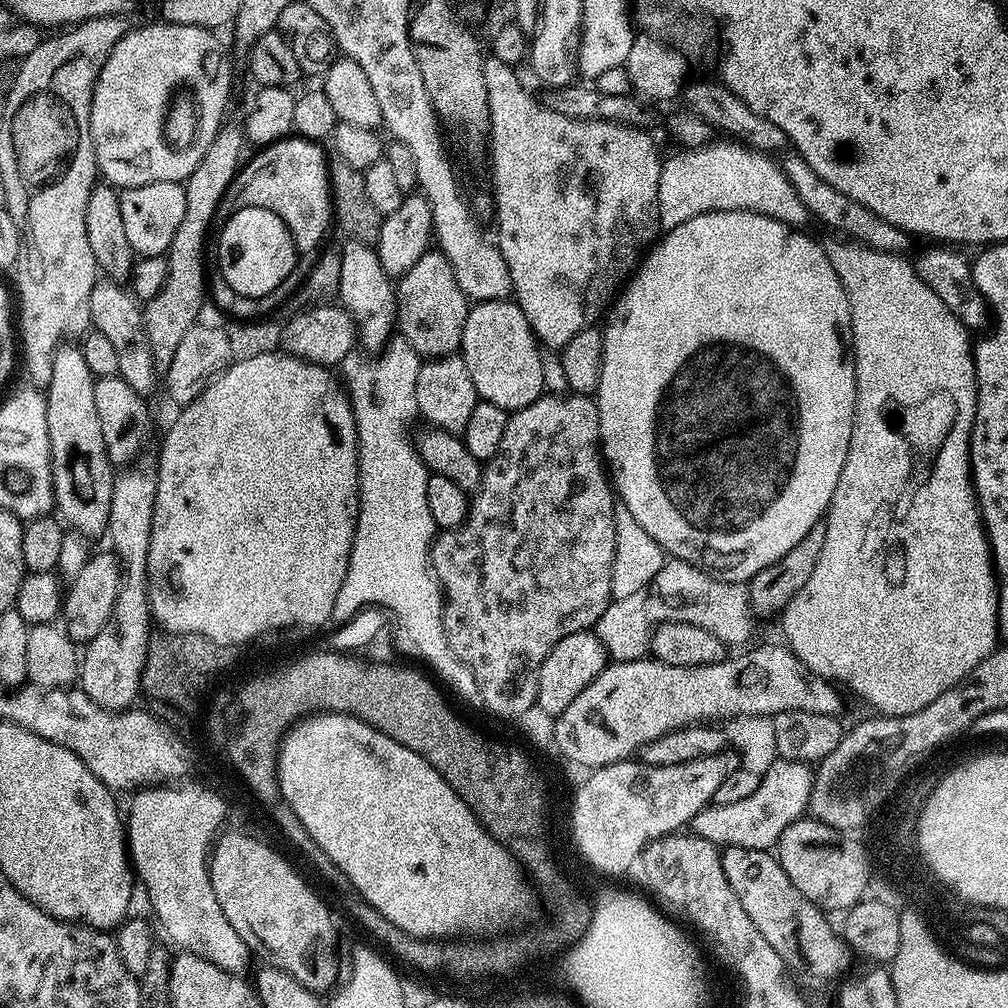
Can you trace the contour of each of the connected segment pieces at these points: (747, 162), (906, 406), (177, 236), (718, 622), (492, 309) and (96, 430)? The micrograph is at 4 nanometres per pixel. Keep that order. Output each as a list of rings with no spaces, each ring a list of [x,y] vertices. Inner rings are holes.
[[[712,142],[695,150],[680,150],[677,156],[672,156],[669,160],[667,157],[661,163],[658,178],[658,224],[661,229],[676,228],[682,222],[707,212],[757,212],[789,226],[804,226],[804,223],[810,220],[808,207],[802,202],[802,198],[798,198],[798,190],[790,186],[790,178],[777,161],[776,164],[772,161],[771,155],[753,152],[739,142],[716,143]]]
[[[836,238],[833,244],[825,243],[823,250],[830,258],[830,266],[834,266],[834,274],[838,274],[850,302],[852,353],[856,359],[856,413],[852,419],[846,462],[842,466],[838,486],[834,486],[834,498],[823,521],[826,542],[822,542],[822,554],[818,554],[818,563],[814,565],[814,574],[810,574],[810,582],[806,582],[806,586],[794,594],[779,620],[784,627],[783,639],[787,647],[810,671],[843,686],[849,693],[852,691],[854,695],[861,696],[873,708],[873,713],[905,716],[930,706],[934,698],[962,682],[962,678],[966,678],[966,674],[970,674],[978,662],[982,662],[998,647],[998,577],[992,562],[992,549],[988,547],[988,533],[984,530],[984,520],[976,504],[972,467],[968,461],[970,434],[976,413],[976,371],[972,357],[974,344],[971,339],[968,341],[969,328],[948,309],[938,294],[934,294],[934,290],[930,290],[930,286],[926,286],[926,282],[922,282],[915,267],[909,261],[907,264],[903,255],[879,252],[867,248],[865,244],[845,242],[840,238]]]
[[[221,123],[216,131],[214,142],[202,154],[202,162],[183,181],[186,194],[186,214],[182,214],[182,223],[174,233],[174,242],[170,242],[166,253],[168,273],[163,286],[154,294],[154,298],[143,301],[142,315],[144,330],[150,344],[150,354],[156,363],[157,373],[167,373],[170,362],[178,350],[186,330],[197,323],[200,307],[206,304],[206,269],[204,270],[204,239],[208,236],[208,227],[216,220],[216,208],[219,200],[226,194],[230,182],[241,167],[240,155],[246,149],[246,137],[243,123]]]
[[[672,558],[662,566],[662,570],[658,570],[658,574],[645,588],[638,590],[638,594],[630,594],[630,598],[613,600],[602,614],[602,618],[598,618],[594,631],[613,661],[639,660],[649,655],[652,630],[659,624],[682,622],[702,626],[702,630],[710,630],[710,634],[722,638],[725,646],[732,646],[749,643],[747,640],[752,636],[752,620],[754,621],[754,613],[750,607],[750,592],[743,583],[730,584],[702,568],[687,564],[685,560]]]
[[[511,299],[481,300],[473,303],[468,310],[465,329],[462,330],[459,351],[474,382],[477,397],[486,402],[494,402],[494,406],[502,406],[509,414],[517,412],[519,408],[530,406],[530,402],[534,402],[545,391],[544,360],[540,357],[541,345],[532,333],[526,314],[522,314],[519,304]]]
[[[72,342],[61,344],[54,354],[46,389],[46,426],[50,434],[54,506],[71,531],[89,538],[101,537],[107,531],[115,476],[102,439],[98,409],[94,407],[95,385],[90,366],[86,366],[86,358],[82,358],[82,350]]]

